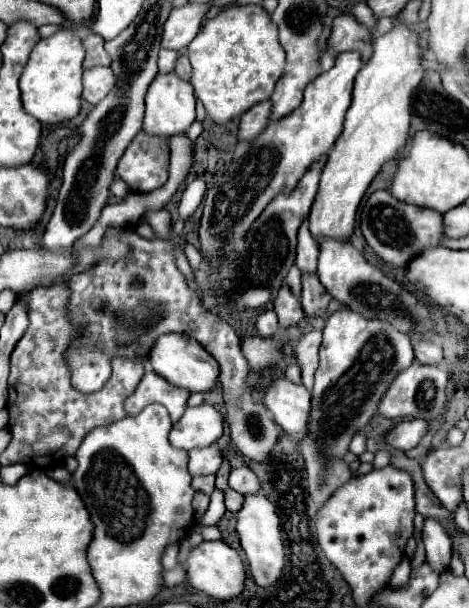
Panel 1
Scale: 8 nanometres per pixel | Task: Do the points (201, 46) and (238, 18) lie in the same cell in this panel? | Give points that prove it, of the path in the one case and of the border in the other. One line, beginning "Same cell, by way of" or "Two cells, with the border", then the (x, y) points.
Same cell, by way of (212, 28), (226, 26)

